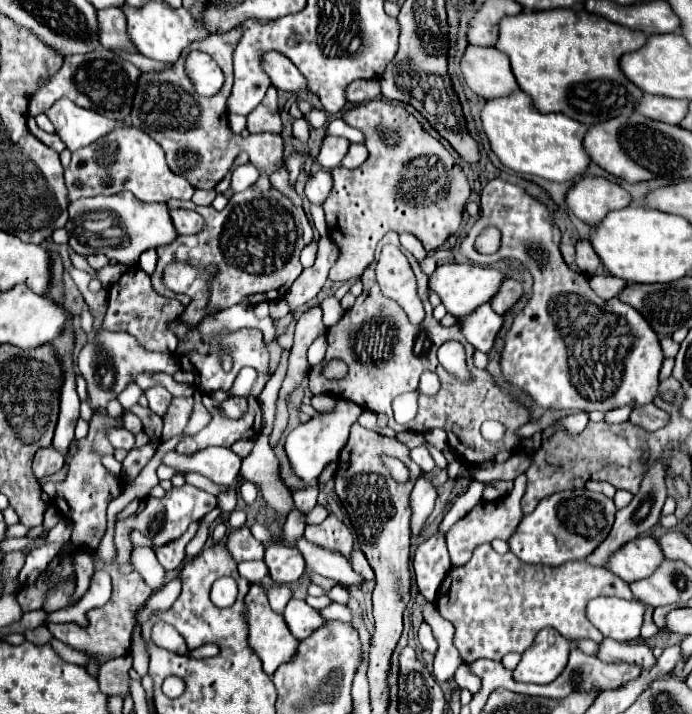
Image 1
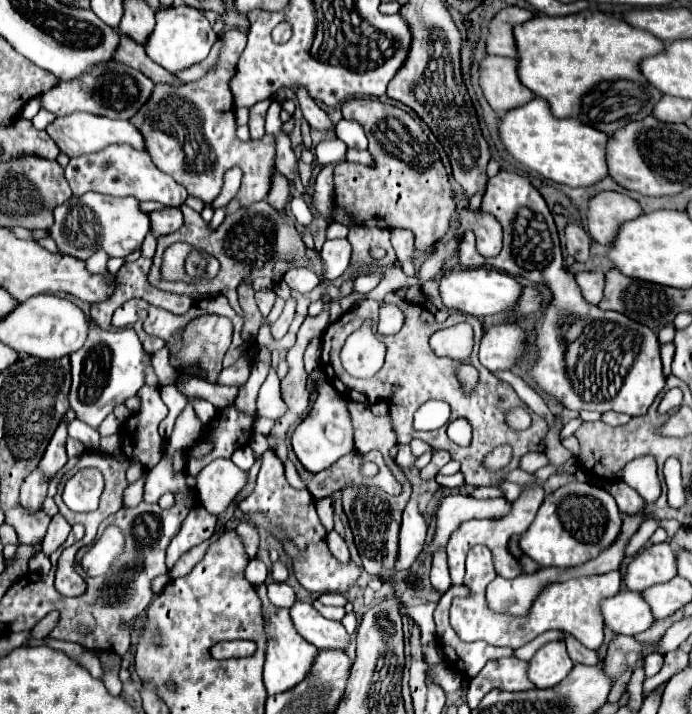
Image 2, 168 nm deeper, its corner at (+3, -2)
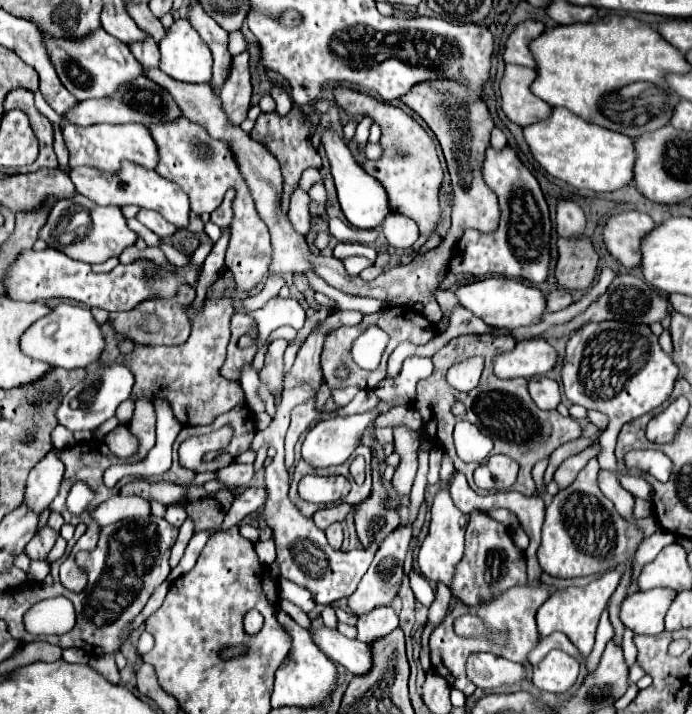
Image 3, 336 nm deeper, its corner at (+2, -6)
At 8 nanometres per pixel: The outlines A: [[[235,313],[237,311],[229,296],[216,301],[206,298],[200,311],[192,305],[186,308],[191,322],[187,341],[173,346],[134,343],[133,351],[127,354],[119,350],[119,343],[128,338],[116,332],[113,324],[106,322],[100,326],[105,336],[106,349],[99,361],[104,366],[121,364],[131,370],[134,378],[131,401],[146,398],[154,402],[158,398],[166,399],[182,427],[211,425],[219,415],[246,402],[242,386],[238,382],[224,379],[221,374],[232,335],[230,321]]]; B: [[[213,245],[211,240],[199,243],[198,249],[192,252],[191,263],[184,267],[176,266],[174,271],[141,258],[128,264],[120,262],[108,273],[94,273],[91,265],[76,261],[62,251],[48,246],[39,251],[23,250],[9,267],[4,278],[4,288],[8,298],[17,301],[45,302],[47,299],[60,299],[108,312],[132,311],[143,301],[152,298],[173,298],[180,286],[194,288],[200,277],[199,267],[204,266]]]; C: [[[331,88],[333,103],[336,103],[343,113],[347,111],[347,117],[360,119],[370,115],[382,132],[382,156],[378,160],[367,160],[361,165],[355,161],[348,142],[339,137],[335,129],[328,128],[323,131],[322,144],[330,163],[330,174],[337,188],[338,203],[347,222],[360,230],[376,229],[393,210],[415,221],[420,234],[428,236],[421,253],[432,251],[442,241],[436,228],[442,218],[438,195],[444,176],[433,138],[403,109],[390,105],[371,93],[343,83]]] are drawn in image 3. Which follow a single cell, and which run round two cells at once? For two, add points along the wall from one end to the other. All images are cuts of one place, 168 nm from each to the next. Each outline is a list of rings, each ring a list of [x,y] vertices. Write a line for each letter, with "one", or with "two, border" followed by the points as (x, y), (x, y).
A: one
B: one
C: two, border (362, 165), (367, 173), (381, 183), (386, 192), (387, 204), (392, 209)

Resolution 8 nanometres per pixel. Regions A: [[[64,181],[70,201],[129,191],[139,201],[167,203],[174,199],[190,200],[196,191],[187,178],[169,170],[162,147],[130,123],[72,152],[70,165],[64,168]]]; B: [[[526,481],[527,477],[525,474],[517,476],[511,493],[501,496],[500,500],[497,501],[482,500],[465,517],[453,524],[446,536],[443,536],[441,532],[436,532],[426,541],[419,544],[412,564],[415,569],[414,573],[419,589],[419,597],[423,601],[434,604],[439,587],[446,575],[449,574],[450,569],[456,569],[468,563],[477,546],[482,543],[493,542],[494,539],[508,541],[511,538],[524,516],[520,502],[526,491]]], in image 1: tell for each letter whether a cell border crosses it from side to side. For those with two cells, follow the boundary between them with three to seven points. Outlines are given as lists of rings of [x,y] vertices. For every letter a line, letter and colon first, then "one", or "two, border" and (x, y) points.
A: one
B: two, border (446, 536), (445, 544), (451, 567)

